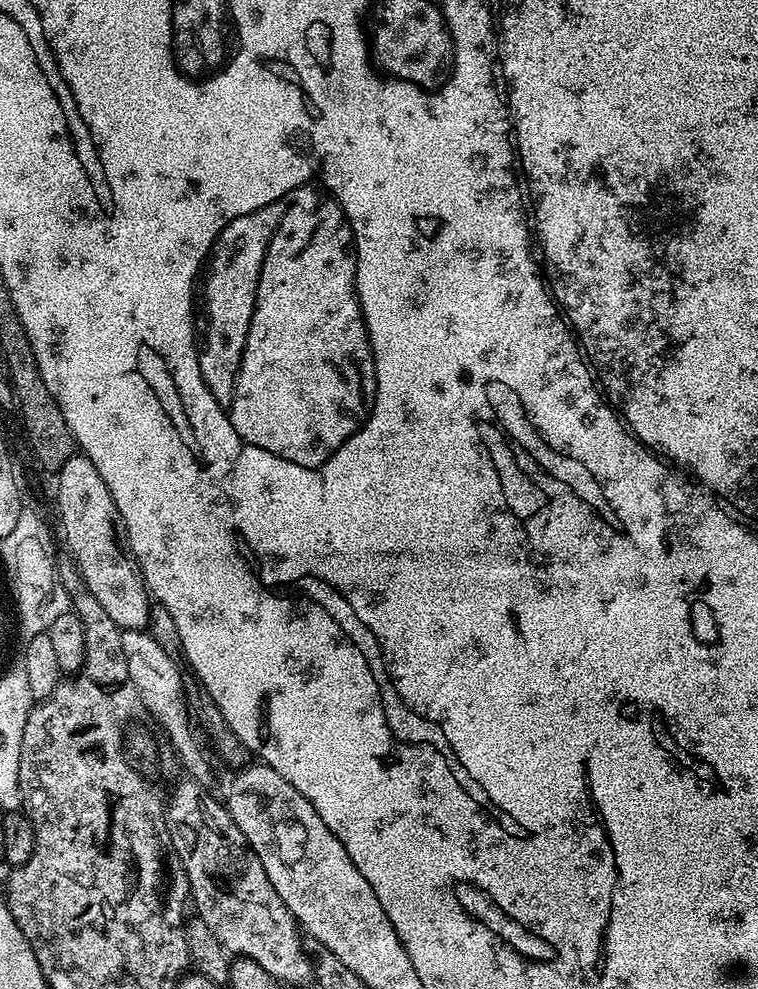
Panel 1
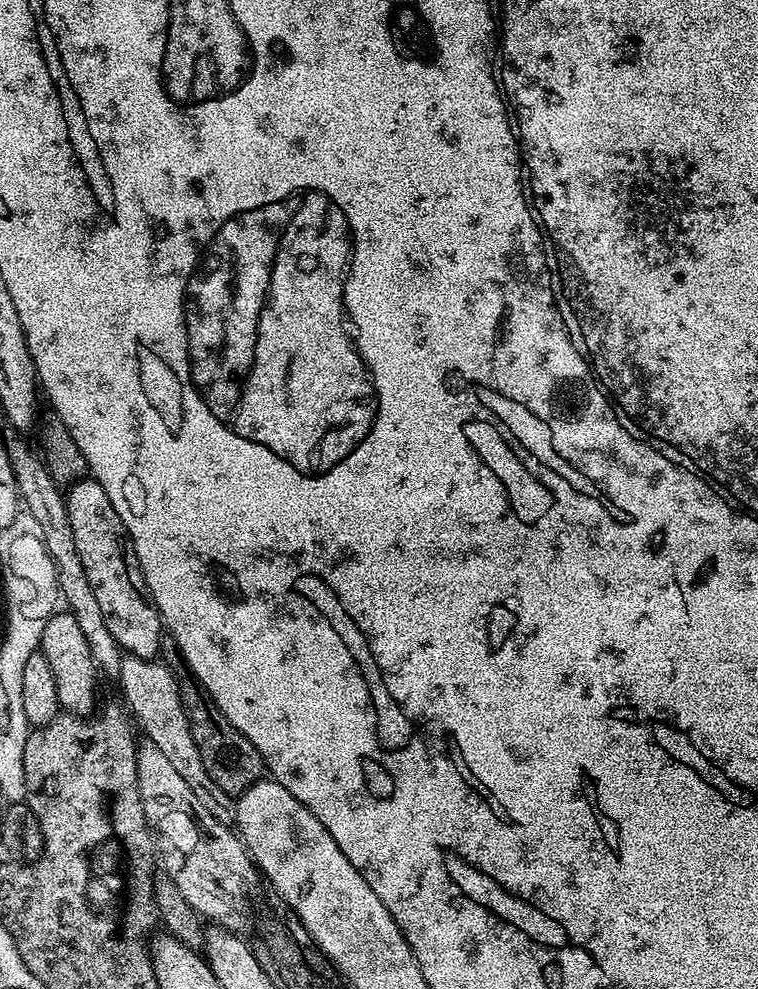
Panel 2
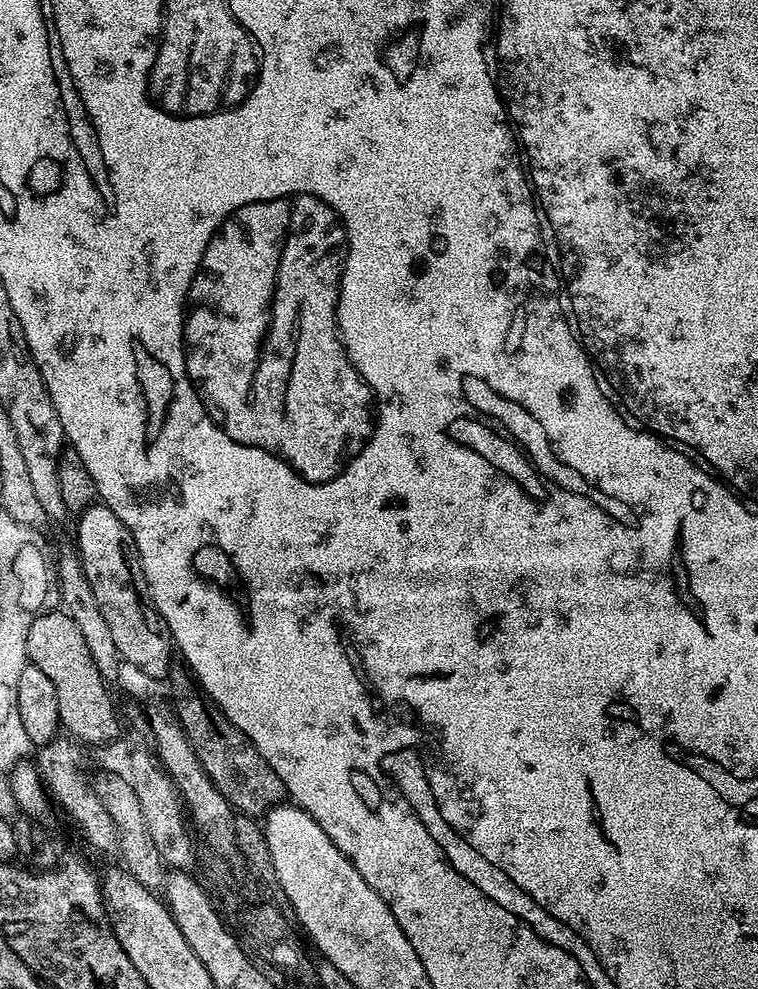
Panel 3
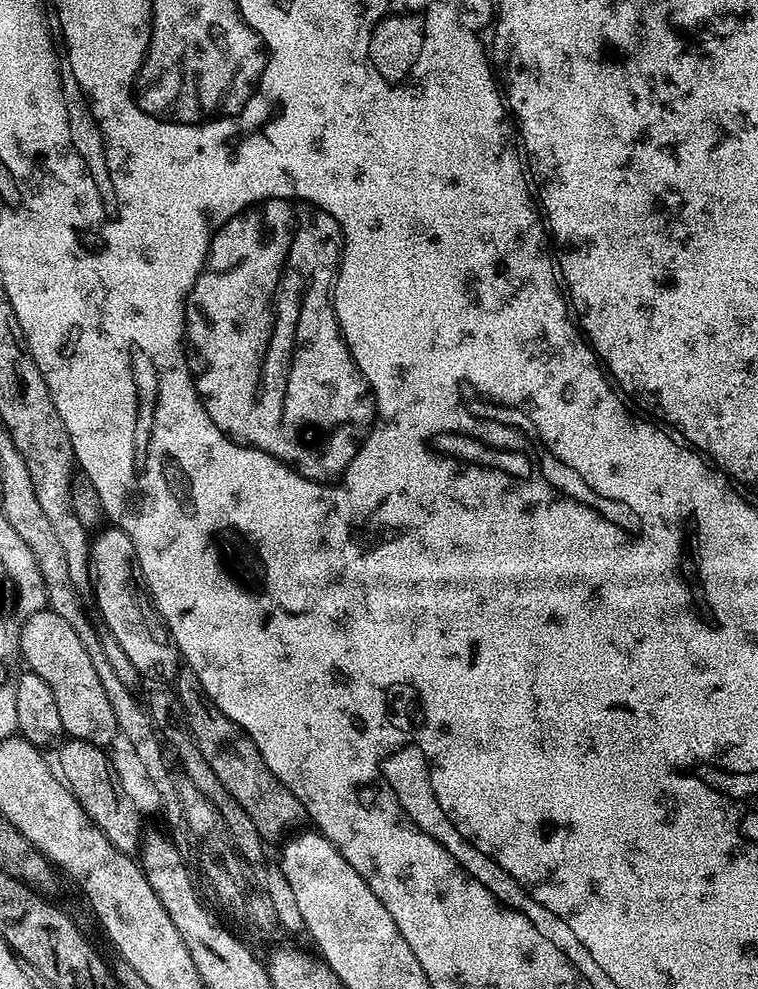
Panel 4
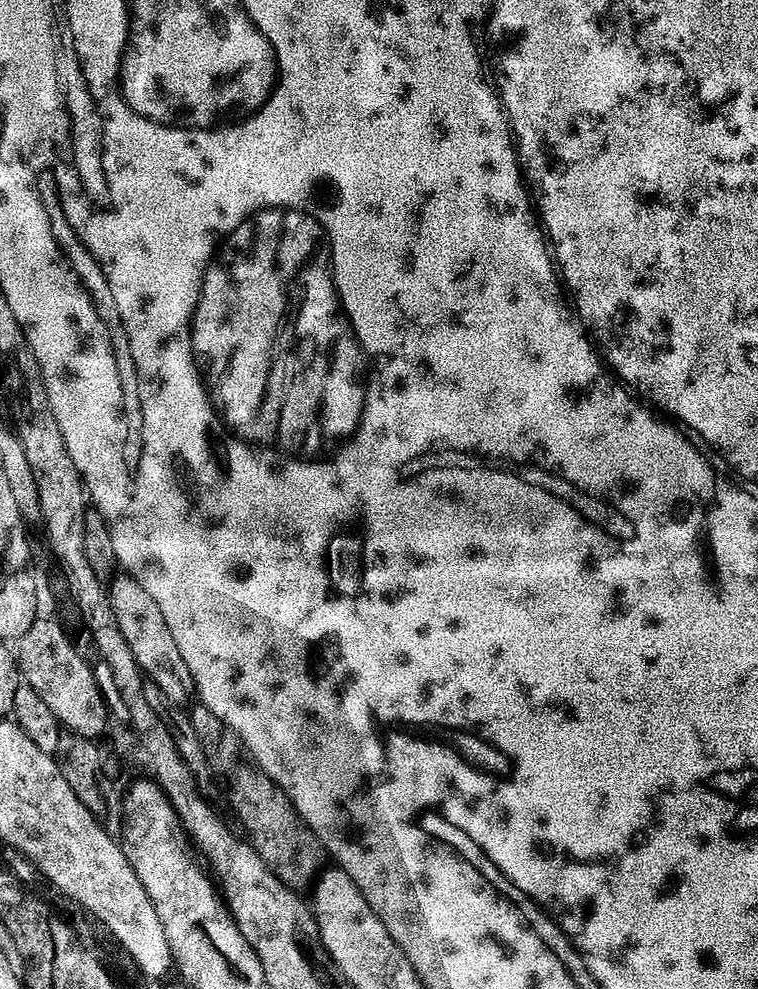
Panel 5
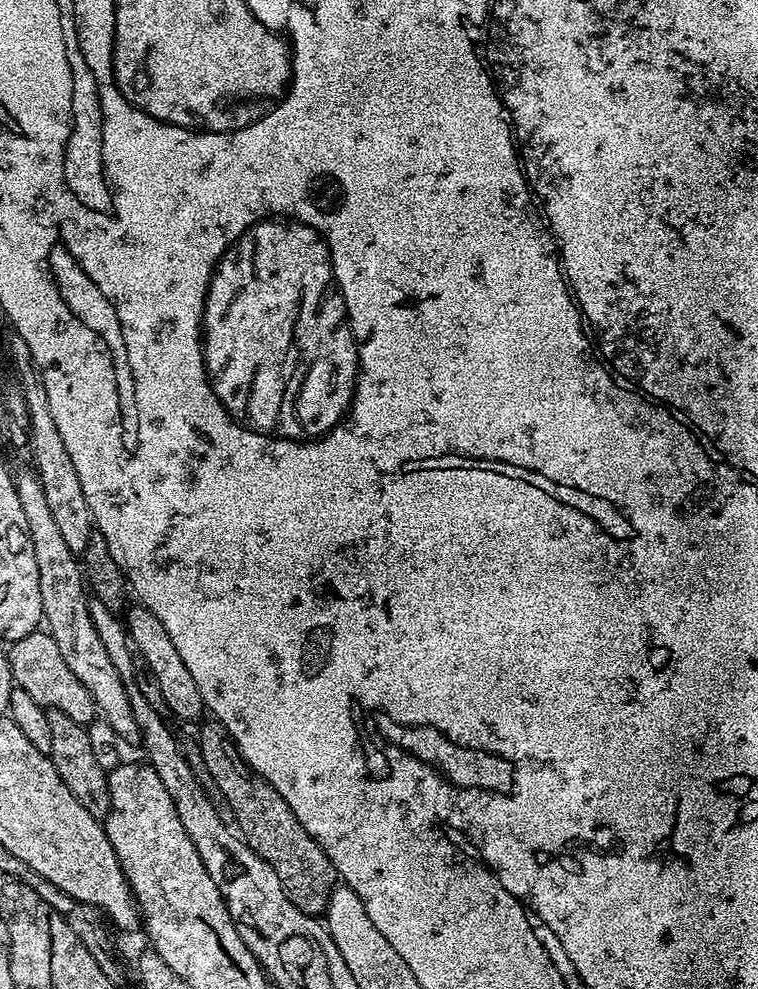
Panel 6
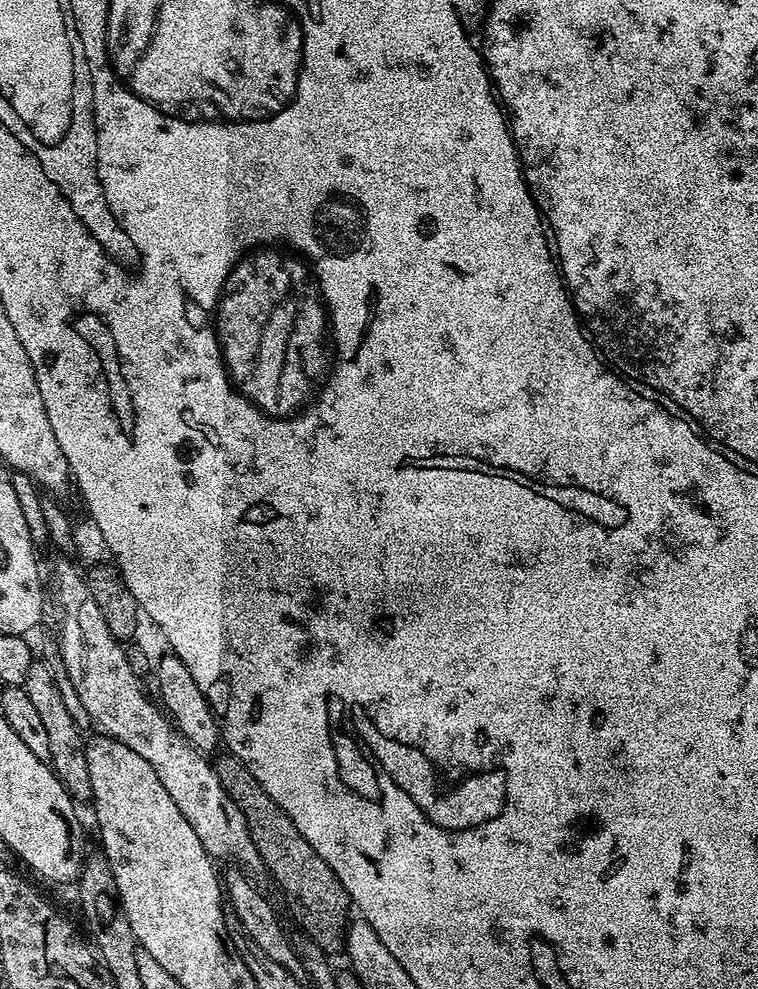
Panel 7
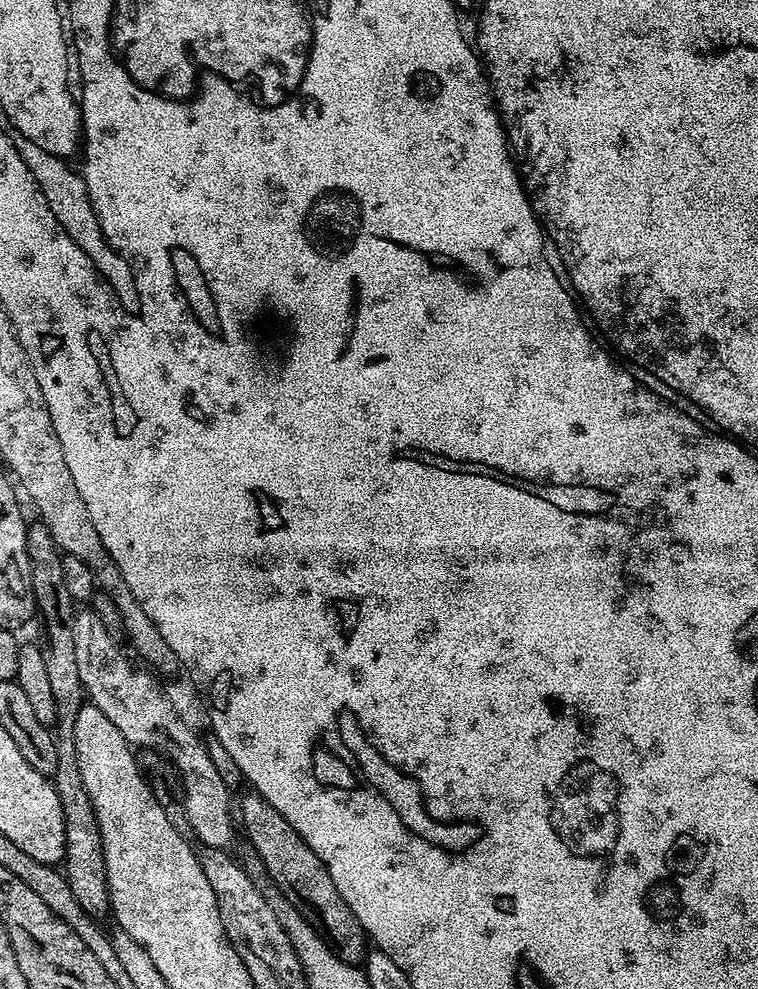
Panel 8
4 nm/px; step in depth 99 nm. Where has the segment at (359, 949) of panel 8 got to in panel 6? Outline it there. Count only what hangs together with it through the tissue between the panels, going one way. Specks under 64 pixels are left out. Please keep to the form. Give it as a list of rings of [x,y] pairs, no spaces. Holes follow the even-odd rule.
[[[208,718],[200,726],[200,760],[209,778],[216,783],[221,798],[236,815],[235,827],[239,835],[248,843],[250,850],[257,852],[268,863],[270,870],[278,874],[278,882],[282,882],[286,898],[290,898],[302,914],[319,917],[327,913],[328,899],[333,888],[337,887],[338,877],[322,846],[306,834],[306,826],[294,818],[294,810],[290,810],[286,798],[282,798],[282,794],[278,794],[266,778],[259,776],[244,761],[230,730],[226,730],[220,720]]]

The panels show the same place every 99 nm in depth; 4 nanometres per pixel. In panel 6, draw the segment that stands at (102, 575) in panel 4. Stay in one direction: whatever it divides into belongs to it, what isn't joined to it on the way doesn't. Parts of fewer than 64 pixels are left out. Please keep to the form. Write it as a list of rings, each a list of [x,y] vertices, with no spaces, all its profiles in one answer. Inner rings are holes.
[[[143,606],[129,607],[126,615],[126,627],[128,638],[132,642],[133,649],[138,653],[139,659],[144,660],[147,667],[158,678],[158,687],[162,690],[162,698],[166,702],[169,713],[176,715],[180,720],[199,721],[205,715],[204,699],[202,690],[194,682],[190,670],[186,670],[186,662],[178,655],[174,642],[170,642],[170,634],[166,634],[166,626],[158,622],[158,618],[150,609]],[[201,715],[201,716],[200,716]],[[200,716],[200,717],[199,717]]]

